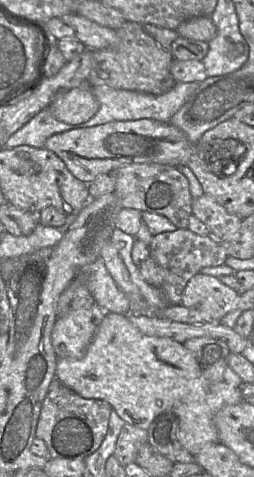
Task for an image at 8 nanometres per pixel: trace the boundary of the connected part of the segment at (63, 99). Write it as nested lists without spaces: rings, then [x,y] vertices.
[[[86,82],[59,92],[49,109],[58,121],[76,125],[90,120],[99,110],[99,103],[92,92],[92,86]]]

